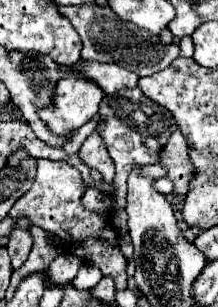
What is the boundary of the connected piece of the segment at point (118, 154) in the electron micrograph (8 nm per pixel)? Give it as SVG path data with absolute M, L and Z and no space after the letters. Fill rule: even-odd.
M139 88L133 90L119 90L117 94L107 94L101 100L99 106L99 124L95 128L115 162L117 174L115 174L115 186L117 186L117 204L125 208L125 192L127 192L127 176L129 170L141 164L155 164L159 150L165 146L171 132L177 130L177 124L171 116L171 112L153 100L149 100Z

